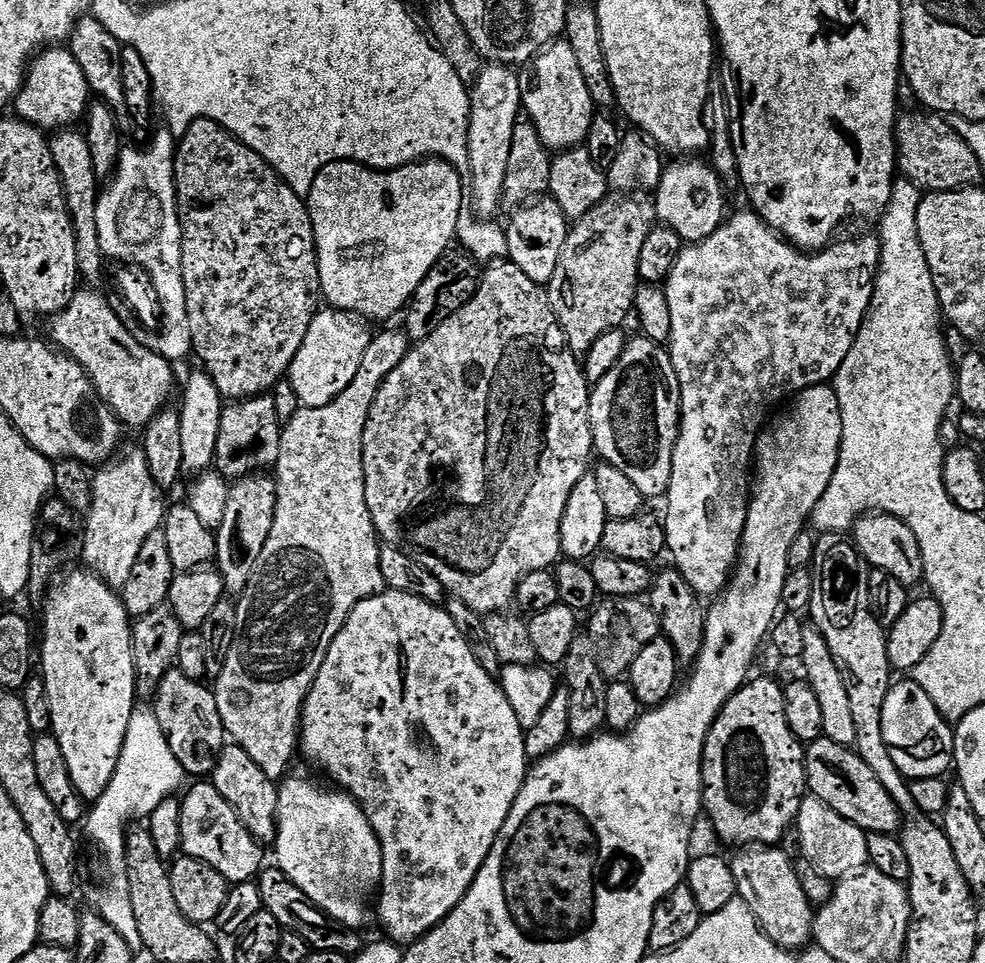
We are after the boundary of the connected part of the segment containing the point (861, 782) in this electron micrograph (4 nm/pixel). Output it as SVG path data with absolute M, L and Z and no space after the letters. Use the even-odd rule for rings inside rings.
M819 739L807 745L804 753L807 791L818 797L826 806L830 806L842 818L846 818L854 826L858 826L866 834L896 834L902 827L902 817L894 798L878 782L874 770L862 762L862 758L852 748L842 746L833 740Z

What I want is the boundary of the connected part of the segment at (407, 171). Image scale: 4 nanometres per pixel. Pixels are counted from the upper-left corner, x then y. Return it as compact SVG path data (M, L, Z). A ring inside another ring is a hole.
M429 158L415 164L407 164L401 168L390 168L381 170L378 168L365 168L363 164L358 164L354 160L335 160L333 164L328 164L314 178L314 186L306 198L310 222L314 230L316 239L316 261L318 262L318 274L320 275L320 290L323 299L337 312L353 312L364 317L369 322L376 320L388 320L392 315L403 313L407 309L408 301L413 294L422 286L422 278L430 274L430 270L446 253L446 246L457 239L460 226L460 214L466 208L466 184L462 181L462 173L453 164L439 158Z

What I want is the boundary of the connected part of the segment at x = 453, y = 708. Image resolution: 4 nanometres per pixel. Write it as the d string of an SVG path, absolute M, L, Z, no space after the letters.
M385 590L366 598L354 606L350 618L338 630L338 638L330 642L322 670L308 691L304 708L300 712L299 751L312 764L317 764L337 789L343 790L360 803L360 809L366 814L374 834L384 851L384 876L380 880L378 899L374 912L380 915L380 924L389 941L401 946L411 946L432 928L436 928L462 902L470 890L478 870L486 862L490 850L496 841L496 835L502 830L524 780L530 771L530 761L524 745L525 729L518 722L506 694L500 689L497 677L492 676L480 665L476 652L464 641L456 620L443 607L426 602L417 596Z

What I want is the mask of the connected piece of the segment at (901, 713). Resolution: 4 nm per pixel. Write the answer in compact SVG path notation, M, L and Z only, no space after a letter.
M900 678L893 683L886 694L886 706L882 706L882 738L886 738L886 746L890 750L890 758L894 758L894 766L907 776L909 781L922 778L944 776L953 767L956 755L956 734L953 725L945 720L942 713L930 702L930 694L922 690L911 678Z

